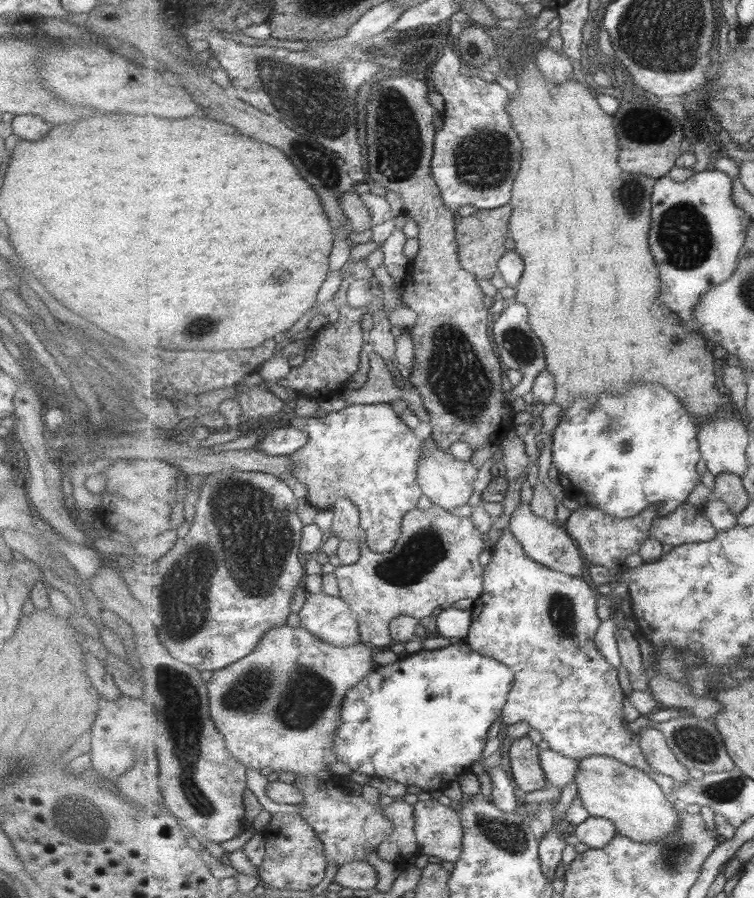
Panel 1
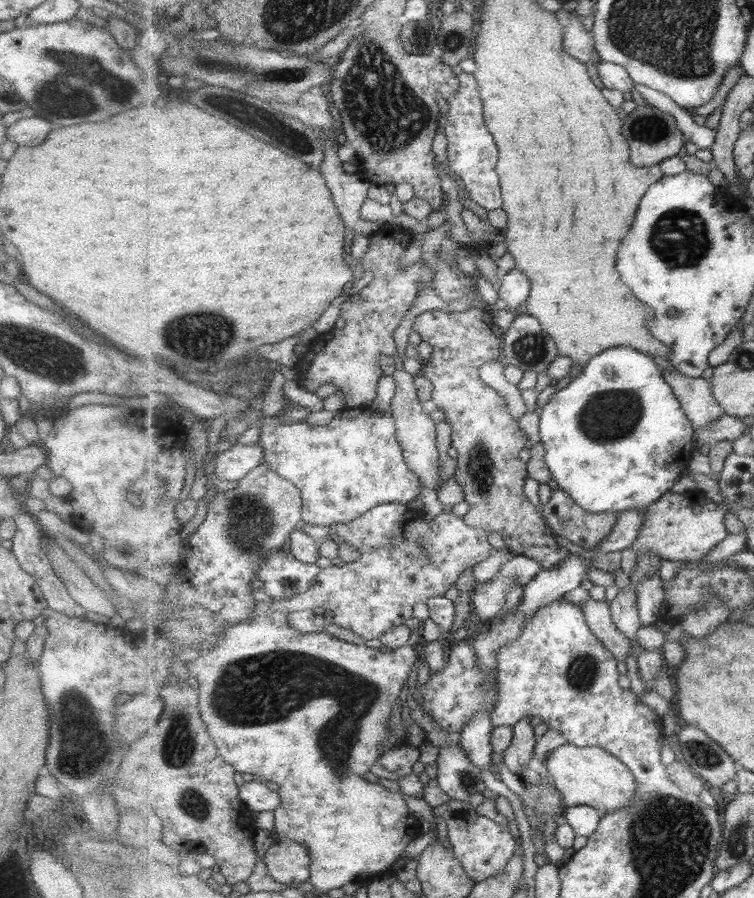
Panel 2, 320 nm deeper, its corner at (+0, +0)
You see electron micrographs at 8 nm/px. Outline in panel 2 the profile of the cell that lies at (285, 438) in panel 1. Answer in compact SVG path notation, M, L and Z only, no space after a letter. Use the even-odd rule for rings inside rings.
M232 444L226 451L221 451L215 458L213 475L219 480L240 482L264 460L264 448L258 445Z

